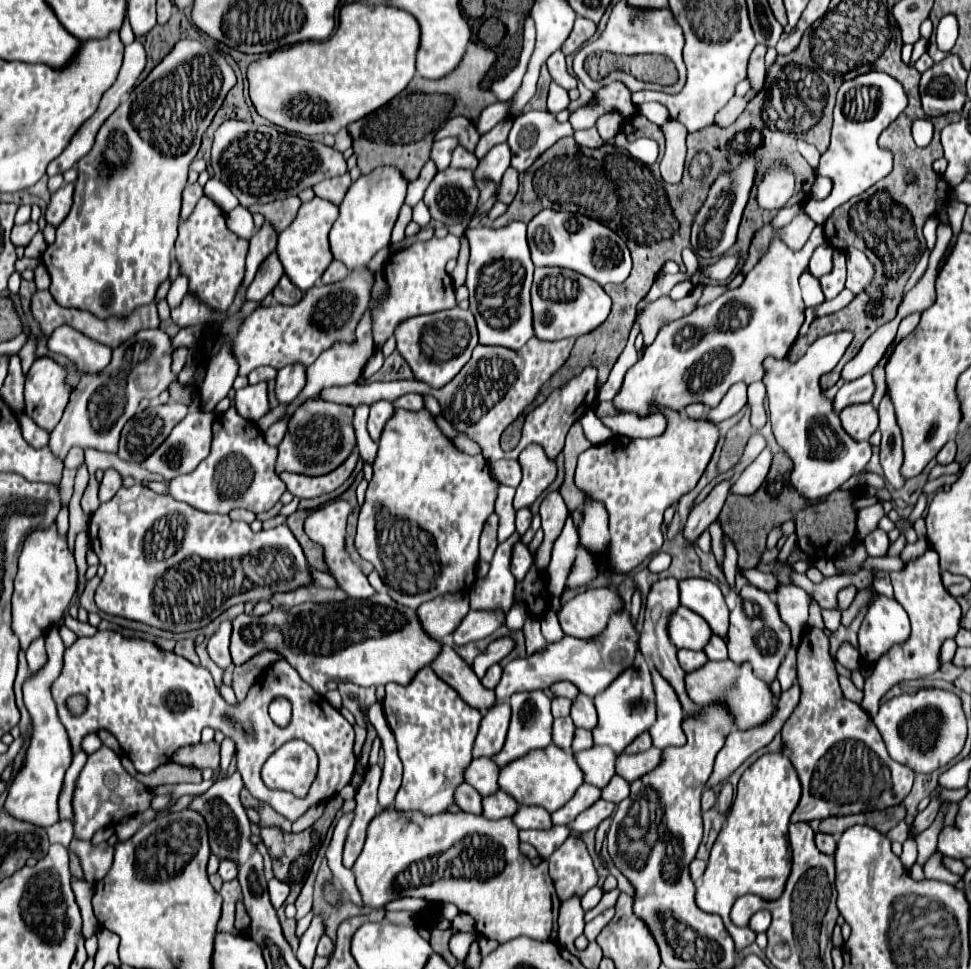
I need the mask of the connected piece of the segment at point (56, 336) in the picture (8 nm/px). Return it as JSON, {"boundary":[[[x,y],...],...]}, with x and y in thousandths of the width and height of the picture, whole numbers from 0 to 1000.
{"boundary":[[[61,336],[50,347],[50,361],[69,367],[73,374],[79,376],[83,384],[100,384],[106,382],[112,376],[114,359],[106,357],[104,353],[96,353],[94,349],[88,349],[81,341],[75,341],[73,336]]]}

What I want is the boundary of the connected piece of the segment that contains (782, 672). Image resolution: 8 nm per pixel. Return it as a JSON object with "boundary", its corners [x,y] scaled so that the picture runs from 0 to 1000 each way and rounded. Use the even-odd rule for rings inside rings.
{"boundary":[[[815,669],[808,677],[808,681],[804,683],[802,687],[802,693],[800,693],[800,700],[804,704],[804,712],[811,712],[817,708],[819,704],[819,698],[821,698],[821,691],[819,691],[819,669]]]}

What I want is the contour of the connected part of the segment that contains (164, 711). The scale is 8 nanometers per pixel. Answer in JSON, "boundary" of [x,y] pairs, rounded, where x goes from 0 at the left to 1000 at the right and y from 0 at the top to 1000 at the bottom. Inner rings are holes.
{"boundary":[[[106,650],[94,658],[79,658],[79,663],[67,671],[67,687],[55,704],[53,716],[59,727],[61,743],[73,764],[75,778],[83,774],[83,764],[90,757],[112,753],[145,799],[153,799],[162,791],[174,786],[182,772],[203,768],[211,749],[230,753],[230,757],[238,760],[244,768],[244,795],[250,801],[252,813],[261,824],[281,832],[281,836],[296,842],[300,848],[320,830],[347,821],[351,813],[361,807],[366,797],[364,749],[335,722],[335,718],[314,706],[306,691],[294,681],[283,683],[265,700],[252,724],[236,729],[221,712],[221,704],[209,687],[201,687],[193,679],[180,673],[170,673],[147,658],[129,658],[116,650]],[[73,716],[90,718],[90,733],[85,739],[73,739],[69,735],[67,722]],[[285,718],[294,718],[302,727],[302,741],[294,751],[287,751],[275,735],[275,729]],[[302,762],[314,764],[322,770],[331,793],[312,826],[300,817],[277,815],[267,801],[273,784],[289,772],[289,768]]]}

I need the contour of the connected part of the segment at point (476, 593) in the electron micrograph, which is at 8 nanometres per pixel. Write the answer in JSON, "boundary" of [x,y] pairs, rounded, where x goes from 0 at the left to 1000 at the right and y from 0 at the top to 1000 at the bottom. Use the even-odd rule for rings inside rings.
{"boundary":[[[530,549],[516,563],[512,563],[502,596],[497,596],[497,601],[489,601],[483,611],[485,630],[516,627],[524,632],[530,615],[530,603],[532,603],[526,592],[526,572],[528,572],[528,563],[535,557],[537,553]]]}

